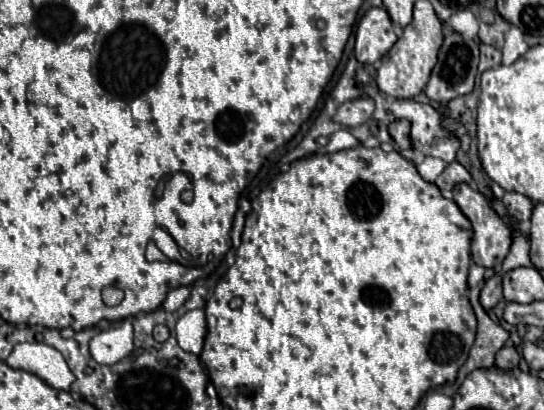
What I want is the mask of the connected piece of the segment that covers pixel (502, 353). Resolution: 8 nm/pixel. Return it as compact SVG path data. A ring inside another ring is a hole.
M503 346L503 348L497 352L497 356L495 356L495 364L497 364L499 368L503 368L503 370L519 368L519 360L521 360L519 352L517 352L515 348L507 348L507 346Z

